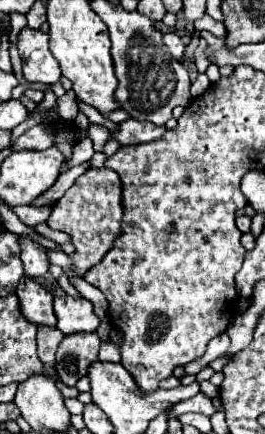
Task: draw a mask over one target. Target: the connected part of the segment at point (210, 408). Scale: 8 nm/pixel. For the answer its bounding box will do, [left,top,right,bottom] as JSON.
[171,392,217,416]

